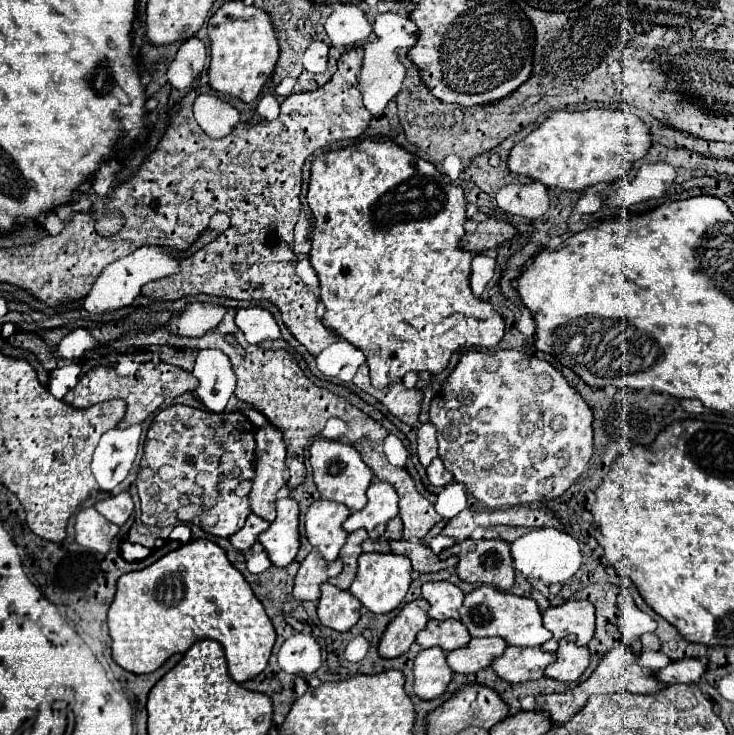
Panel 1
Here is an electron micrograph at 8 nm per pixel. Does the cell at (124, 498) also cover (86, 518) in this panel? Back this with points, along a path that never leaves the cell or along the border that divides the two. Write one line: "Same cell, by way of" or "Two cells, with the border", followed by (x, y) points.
Two cells, with the border (94, 507), (101, 515), (103, 515), (105, 519), (108, 519), (111, 523), (114, 523), (115, 525), (118, 525), (120, 527)

